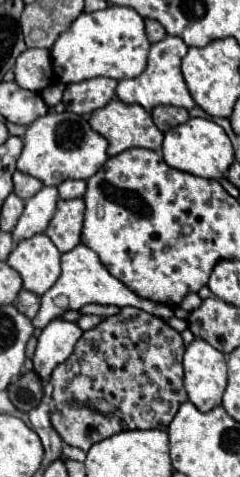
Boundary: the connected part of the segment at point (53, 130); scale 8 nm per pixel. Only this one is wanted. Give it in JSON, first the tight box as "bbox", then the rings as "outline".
{"bbox":[17,113,107,185],"outline":[[[47,113],[35,119],[23,137],[23,151],[17,159],[17,169],[37,177],[43,185],[59,185],[67,179],[89,179],[107,161],[107,141],[95,133],[89,123],[75,113]]]}

